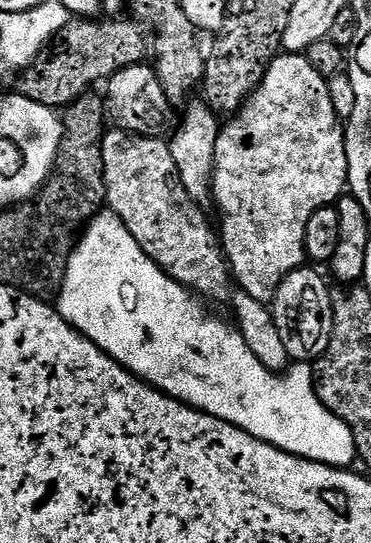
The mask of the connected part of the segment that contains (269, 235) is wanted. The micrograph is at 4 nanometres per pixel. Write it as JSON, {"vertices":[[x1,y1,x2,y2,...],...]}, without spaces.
{"vertices":[[278,54,273,64,267,69,267,73,263,77,261,84,257,87,257,90,249,96,249,100,246,101,245,106,222,126,219,137,217,138,217,144,215,145,215,165,213,166,211,197,215,203,217,201,217,207,221,210,219,238,236,286,240,290,246,291,251,297,255,297,255,301,266,305,272,304,273,298,277,296,277,290,283,280,306,262,305,234,307,233,307,221,311,221,311,213,315,213,315,209,319,209,320,207,336,204,337,200,341,198,343,192,346,190,348,181,349,162,347,161,347,149,345,148,345,128,343,121,335,113,335,105,331,105,329,80,324,79,311,66,311,61,307,61,304,54]]}

